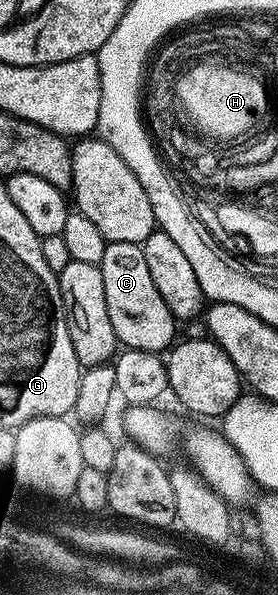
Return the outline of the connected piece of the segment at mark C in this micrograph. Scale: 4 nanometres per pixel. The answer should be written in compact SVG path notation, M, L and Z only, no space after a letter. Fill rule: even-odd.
M119 241L109 242L101 266L104 275L104 299L108 303L108 319L112 319L112 331L116 331L119 342L125 348L149 353L161 354L169 350L176 341L176 322L164 299L160 299L156 283L152 283L152 275L148 272L148 262L144 260L142 246Z

